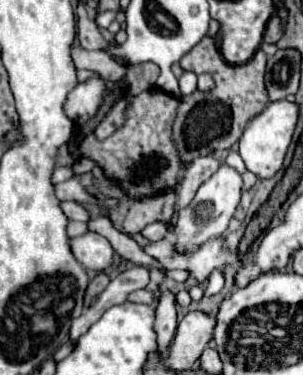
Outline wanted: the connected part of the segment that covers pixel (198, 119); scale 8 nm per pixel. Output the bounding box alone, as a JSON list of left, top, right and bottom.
[172,37,268,165]

